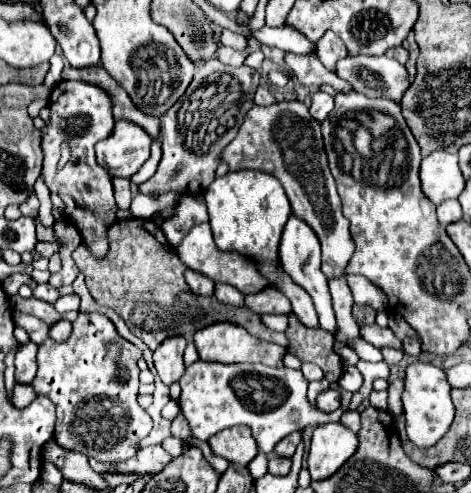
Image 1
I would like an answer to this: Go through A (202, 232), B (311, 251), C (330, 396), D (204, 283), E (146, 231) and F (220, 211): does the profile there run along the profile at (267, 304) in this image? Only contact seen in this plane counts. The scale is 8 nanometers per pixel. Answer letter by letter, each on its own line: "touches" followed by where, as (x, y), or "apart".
A: touches (257, 291)
B: apart
C: apart
D: apart
E: touches (252, 310)
F: touches (283, 294)

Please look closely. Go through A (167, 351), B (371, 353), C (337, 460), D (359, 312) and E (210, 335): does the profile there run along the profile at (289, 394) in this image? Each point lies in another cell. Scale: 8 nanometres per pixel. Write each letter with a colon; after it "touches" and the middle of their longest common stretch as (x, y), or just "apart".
A: touches (182, 374)
B: touches (370, 361)
C: touches (327, 423)
D: apart
E: touches (241, 362)

